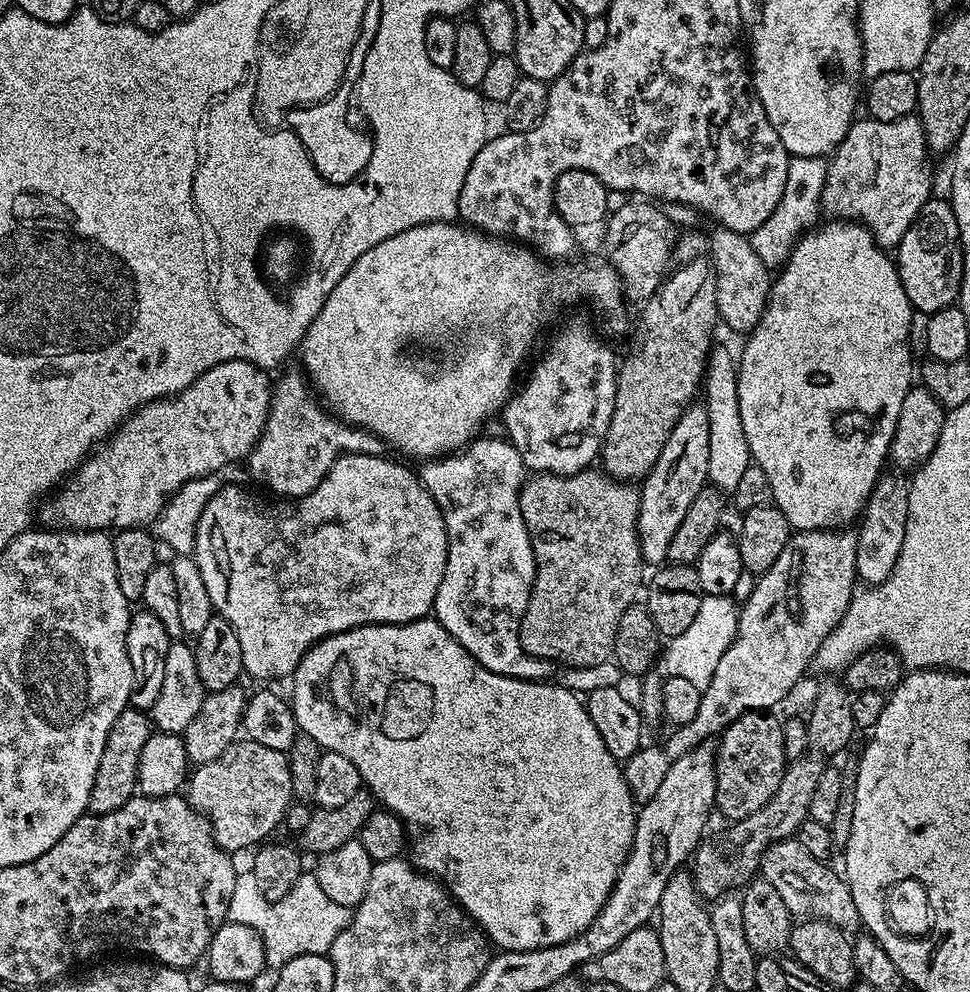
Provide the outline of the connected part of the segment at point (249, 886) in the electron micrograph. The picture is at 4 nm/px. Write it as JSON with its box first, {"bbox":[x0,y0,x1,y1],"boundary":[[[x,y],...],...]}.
{"bbox":[227,871,351,968],"boundary":[[[243,871],[236,877],[234,893],[227,908],[227,921],[231,924],[250,926],[263,939],[267,965],[279,968],[291,958],[302,954],[325,955],[332,949],[334,938],[351,920],[351,909],[331,901],[319,886],[315,873],[304,872],[284,899],[270,900],[262,894],[257,879],[251,871]]]}

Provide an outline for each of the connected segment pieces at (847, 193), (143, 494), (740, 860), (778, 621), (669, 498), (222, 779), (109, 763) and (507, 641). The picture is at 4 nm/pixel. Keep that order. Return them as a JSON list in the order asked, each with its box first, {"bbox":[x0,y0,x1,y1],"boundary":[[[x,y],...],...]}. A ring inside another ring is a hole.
[{"bbox":[820,114,933,250],"boundary":[[[913,114],[906,118],[898,118],[894,122],[878,122],[871,118],[857,119],[848,127],[848,133],[844,141],[836,148],[835,152],[831,153],[828,160],[828,169],[826,170],[826,182],[822,186],[822,198],[820,199],[821,209],[825,213],[829,212],[829,217],[843,220],[845,222],[859,222],[865,228],[870,230],[870,234],[876,239],[876,243],[885,250],[895,250],[899,248],[902,238],[906,234],[906,230],[910,230],[910,226],[920,216],[920,211],[924,209],[924,204],[933,195],[932,192],[932,168],[928,165],[930,153],[928,150],[928,143],[924,137],[924,127],[920,125],[919,115]]]},{"bbox":[44,360,273,532],"boundary":[[[245,360],[222,362],[175,396],[152,400],[136,409],[107,440],[103,441],[51,493],[52,501],[44,508],[44,516],[56,530],[102,532],[121,528],[151,525],[160,517],[169,499],[185,484],[199,476],[216,476],[227,464],[243,461],[260,440],[272,404],[273,381],[268,381],[265,369]]]},{"bbox":[690,755,826,898],"boundary":[[[807,755],[798,757],[793,764],[791,761],[785,767],[782,782],[778,782],[778,790],[774,790],[774,798],[770,798],[770,802],[762,806],[762,810],[754,810],[754,814],[729,823],[725,832],[720,832],[717,836],[709,835],[696,849],[690,871],[701,897],[719,898],[736,890],[732,888],[743,889],[759,873],[760,860],[769,844],[795,837],[802,822],[808,819],[810,801],[818,787],[818,778],[822,778],[826,767],[819,755]]]},{"bbox":[623,531,857,806],"boundary":[[[855,531],[796,532],[788,539],[786,550],[778,554],[774,566],[759,573],[754,594],[750,594],[750,598],[739,605],[736,639],[732,641],[726,654],[718,658],[714,678],[710,678],[710,682],[701,691],[698,714],[694,714],[691,722],[672,730],[668,741],[661,748],[642,746],[631,758],[623,761],[624,781],[637,805],[642,806],[650,798],[654,798],[654,794],[658,794],[658,786],[662,786],[666,770],[675,760],[682,758],[682,754],[694,750],[694,746],[709,743],[713,738],[719,737],[742,713],[772,710],[775,704],[782,703],[791,694],[792,687],[803,678],[804,671],[815,661],[818,646],[822,646],[826,634],[830,634],[830,630],[834,630],[834,626],[842,622],[842,614],[846,614],[857,584]]]},{"bbox":[636,402,709,566],"boundary":[[[693,402],[680,415],[674,430],[670,430],[670,438],[666,438],[666,446],[662,446],[658,462],[654,462],[639,489],[640,509],[636,529],[640,543],[640,559],[645,565],[660,566],[668,560],[667,551],[678,526],[682,525],[695,496],[708,484],[709,462],[708,410],[703,403]]]},{"bbox":[186,738,294,854],"boundary":[[[247,738],[237,739],[214,762],[199,765],[191,773],[186,784],[186,799],[192,807],[199,810],[212,823],[212,833],[218,846],[229,854],[237,854],[243,848],[255,849],[261,842],[284,823],[286,810],[294,803],[288,757],[278,750],[270,750],[270,746],[258,746],[258,742]]]},{"bbox":[88,707,154,816],"boundary":[[[127,707],[118,714],[114,726],[110,726],[110,738],[106,738],[106,750],[102,750],[102,762],[98,762],[98,774],[94,774],[94,786],[90,790],[88,812],[101,816],[110,814],[137,795],[136,779],[138,778],[138,758],[142,758],[142,746],[150,738],[154,725],[147,711]]]},{"bbox":[418,438,554,682],"boundary":[[[477,438],[459,452],[427,461],[418,472],[424,488],[440,507],[448,535],[446,574],[442,574],[442,586],[438,586],[434,618],[486,670],[515,680],[544,682],[554,671],[552,661],[531,656],[520,641],[522,618],[536,577],[532,539],[528,537],[520,509],[520,489],[524,487],[526,469],[518,450],[507,439],[484,439]]]}]

